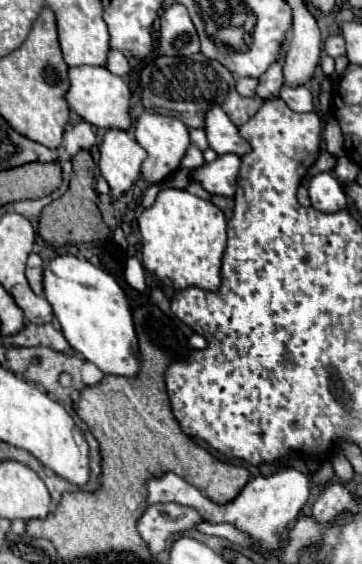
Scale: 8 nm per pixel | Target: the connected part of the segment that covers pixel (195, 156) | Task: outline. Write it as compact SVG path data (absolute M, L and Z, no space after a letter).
M189 146L187 148L187 152L185 152L185 156L181 158L181 168L189 168L189 170L195 170L195 168L199 168L199 166L203 166L203 154L201 154L201 150L197 148L197 146Z

